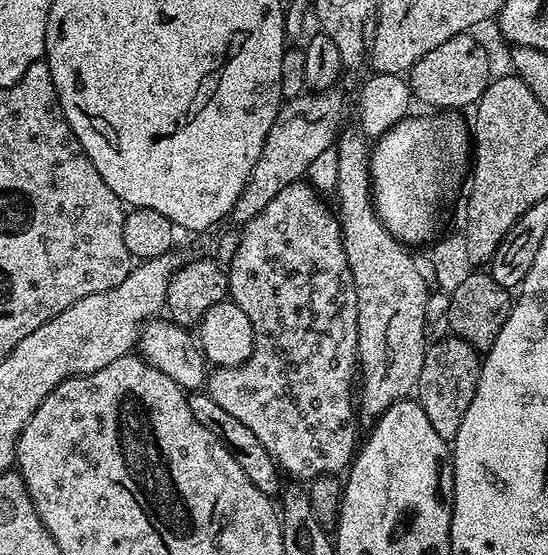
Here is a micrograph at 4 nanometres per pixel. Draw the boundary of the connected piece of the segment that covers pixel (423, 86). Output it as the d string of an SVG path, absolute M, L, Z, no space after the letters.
M460 33L447 39L447 43L439 43L435 51L427 51L407 73L410 94L425 105L434 105L437 111L461 111L464 105L476 106L490 80L489 53L469 33Z

